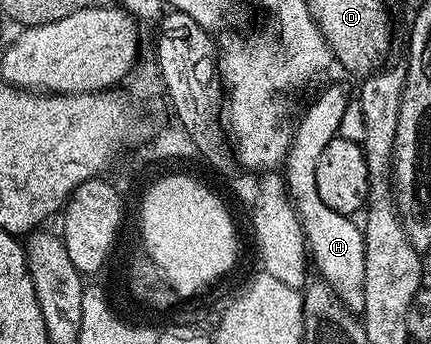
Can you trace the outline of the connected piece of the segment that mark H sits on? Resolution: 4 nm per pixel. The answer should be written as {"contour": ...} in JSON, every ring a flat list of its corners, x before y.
{"contour":[[330,85,303,111,302,118,296,121,292,129,284,162,284,178,286,191,302,225,313,268,322,272,319,273,321,280,327,281,339,299,358,315,364,307,366,234,359,222,358,225,354,222,353,216,332,211,332,207,328,207,328,203,320,199,320,190,316,188,316,166,320,164,320,155,324,155,324,147,328,147,328,143,339,136,341,119,351,101,351,90,349,93,342,85]]}

